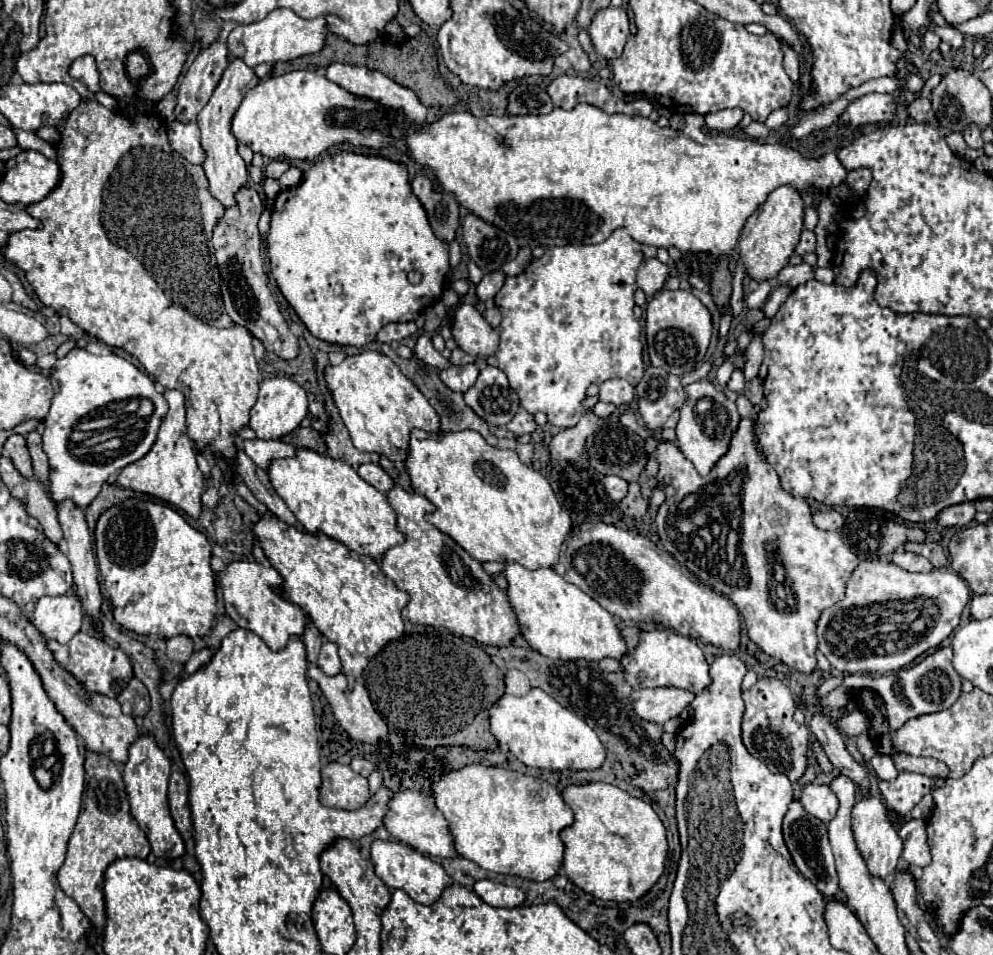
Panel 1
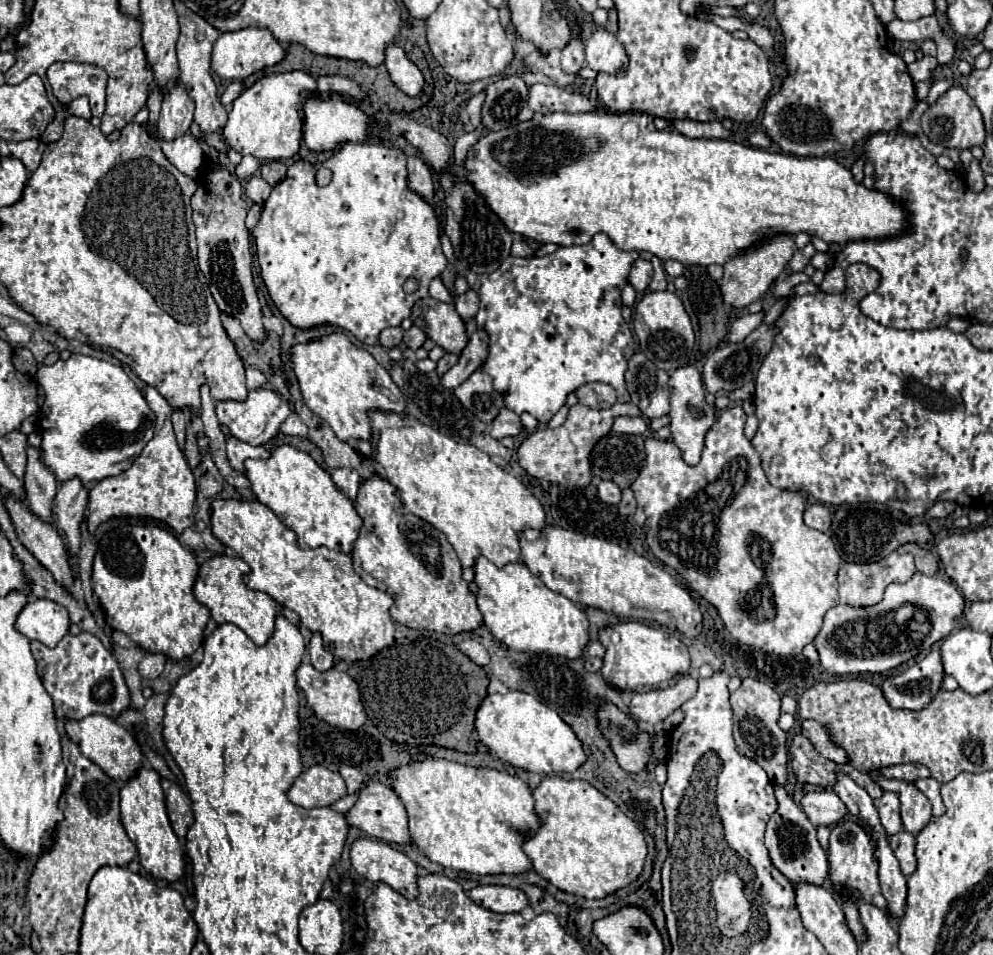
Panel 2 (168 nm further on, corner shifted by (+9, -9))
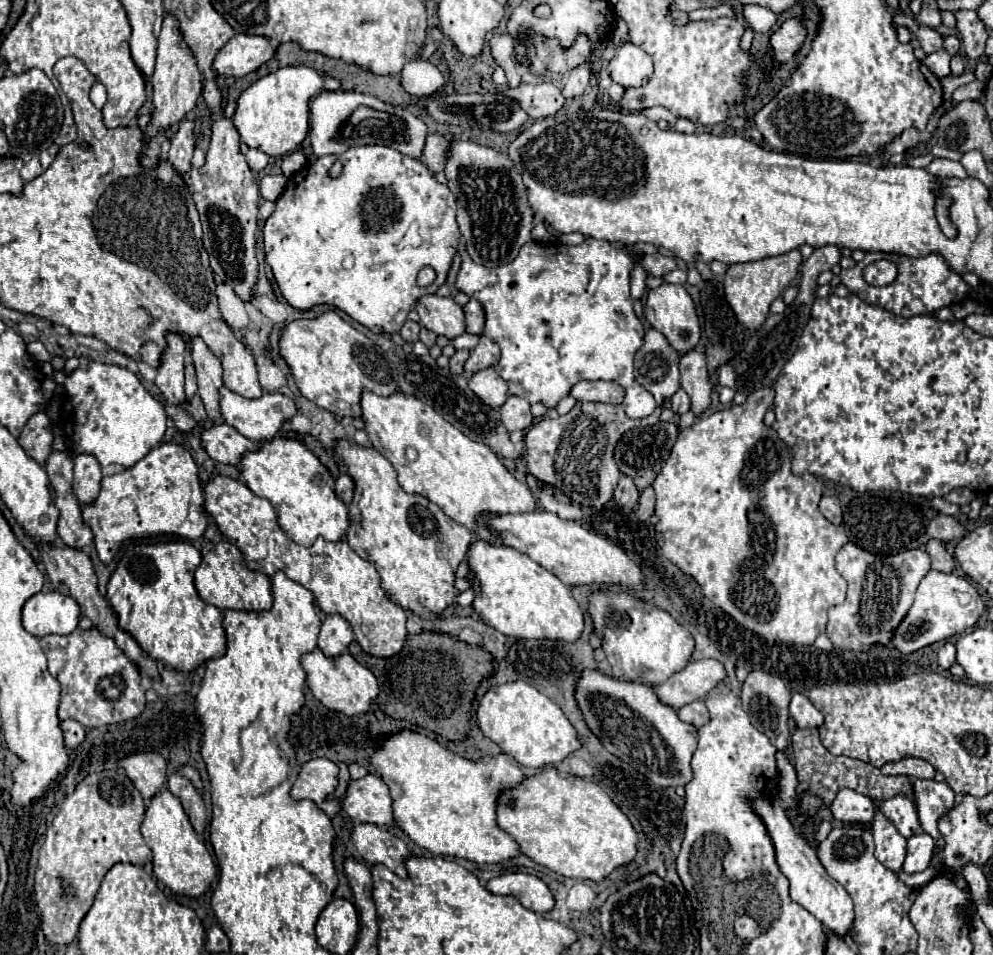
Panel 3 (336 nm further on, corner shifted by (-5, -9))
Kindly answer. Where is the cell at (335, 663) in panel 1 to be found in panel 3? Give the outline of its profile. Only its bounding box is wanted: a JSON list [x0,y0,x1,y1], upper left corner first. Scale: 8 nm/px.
[319,615,353,657]

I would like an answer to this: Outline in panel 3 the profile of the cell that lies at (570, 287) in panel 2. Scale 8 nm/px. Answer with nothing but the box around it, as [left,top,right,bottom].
[455,239,657,419]

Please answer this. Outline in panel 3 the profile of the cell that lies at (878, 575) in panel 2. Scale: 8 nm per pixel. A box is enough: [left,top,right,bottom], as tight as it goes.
[825,541,931,651]

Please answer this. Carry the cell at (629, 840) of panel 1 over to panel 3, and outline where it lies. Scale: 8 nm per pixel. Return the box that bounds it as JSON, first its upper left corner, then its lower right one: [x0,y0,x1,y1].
[497,767,637,881]

